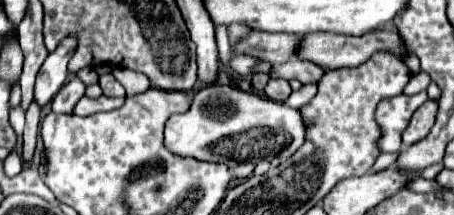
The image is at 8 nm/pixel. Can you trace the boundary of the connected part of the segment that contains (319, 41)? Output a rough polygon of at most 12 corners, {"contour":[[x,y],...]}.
{"contour":[[396,31],[310,33],[296,57],[324,69],[358,67],[380,49],[402,57]]}

